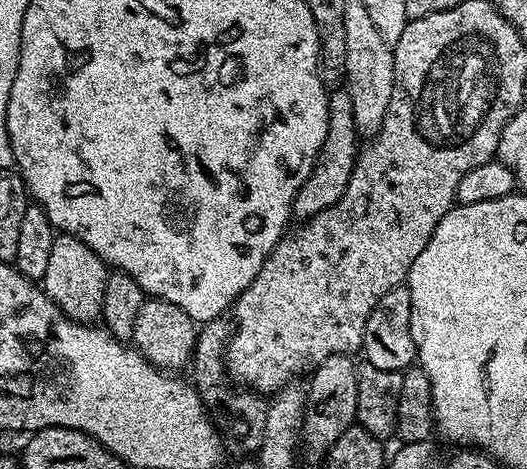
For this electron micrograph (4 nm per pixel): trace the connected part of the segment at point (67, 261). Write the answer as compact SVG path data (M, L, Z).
M60 234L54 240L54 248L50 248L50 265L42 280L42 289L50 301L72 321L92 324L101 317L102 296L106 292L109 273L109 267L93 250L86 248L82 240Z

